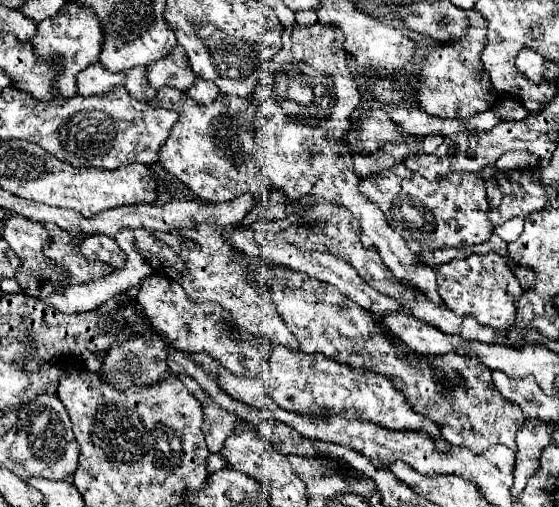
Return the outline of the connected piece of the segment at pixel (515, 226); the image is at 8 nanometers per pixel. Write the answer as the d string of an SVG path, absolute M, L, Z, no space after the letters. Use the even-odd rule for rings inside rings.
M511 219L505 221L501 227L495 229L495 233L503 239L503 241L515 241L523 231L523 221L521 219Z

